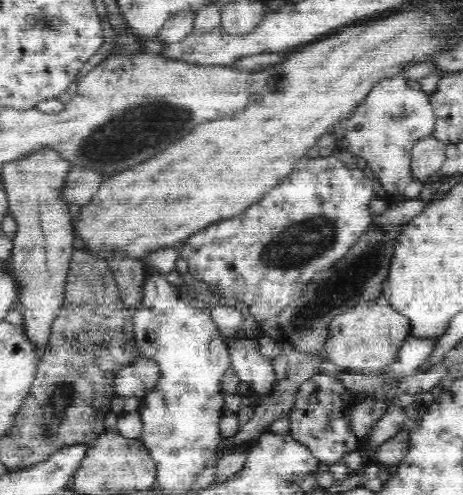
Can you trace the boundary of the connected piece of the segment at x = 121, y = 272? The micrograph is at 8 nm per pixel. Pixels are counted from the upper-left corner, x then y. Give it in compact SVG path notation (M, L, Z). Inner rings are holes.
M122 256L108 262L117 282L120 302L133 313L144 304L144 282L142 260L124 259Z

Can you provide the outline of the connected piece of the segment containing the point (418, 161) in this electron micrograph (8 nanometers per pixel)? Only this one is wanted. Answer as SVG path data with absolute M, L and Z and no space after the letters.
M433 134L421 136L411 150L413 178L427 183L428 178L444 164L447 145Z

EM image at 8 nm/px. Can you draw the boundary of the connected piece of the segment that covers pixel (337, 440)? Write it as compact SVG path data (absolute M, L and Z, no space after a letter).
M318 372L300 383L294 396L294 406L290 408L289 419L291 436L304 444L321 463L332 465L343 458L344 453L357 451L360 448L360 438L353 432L352 412L359 406L359 399L350 387L344 383L342 375Z

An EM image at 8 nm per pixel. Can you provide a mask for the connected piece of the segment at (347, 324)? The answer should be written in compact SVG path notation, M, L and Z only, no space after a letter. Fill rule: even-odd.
M383 287L380 288L380 294L372 299L353 301L352 304L348 305L348 308L344 309L344 312L331 320L329 327L329 336L324 345L327 360L346 371L367 373L384 370L395 362L402 344L411 335L412 321L408 316L392 307L392 303L387 298L386 290Z

